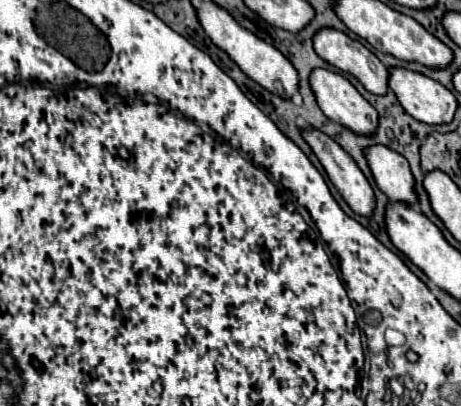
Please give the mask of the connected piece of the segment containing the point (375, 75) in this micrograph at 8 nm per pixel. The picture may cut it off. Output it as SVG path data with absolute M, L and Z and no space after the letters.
M332 28L320 30L314 36L314 50L328 64L354 76L370 94L386 94L390 90L388 68L364 44L344 32Z

